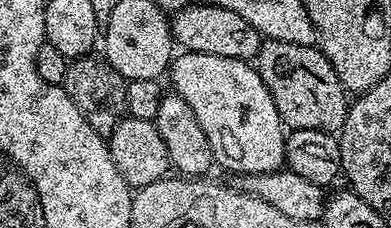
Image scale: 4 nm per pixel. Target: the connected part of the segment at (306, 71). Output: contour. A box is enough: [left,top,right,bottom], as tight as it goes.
[254,39,350,133]

